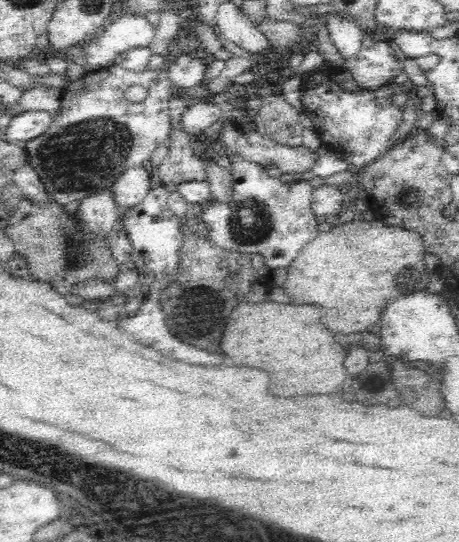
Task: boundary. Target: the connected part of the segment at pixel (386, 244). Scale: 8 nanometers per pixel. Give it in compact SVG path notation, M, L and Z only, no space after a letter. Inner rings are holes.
M366 220L349 221L340 226L333 226L329 231L318 232L318 235L312 241L305 243L300 249L300 255L297 255L287 267L286 281L284 281L284 289L290 297L290 301L294 305L320 305L322 307L322 323L324 327L336 331L336 333L360 333L360 331L366 331L368 327L372 327L374 323L378 323L380 319L380 313L382 309L398 295L404 295L404 293L412 293L412 291L420 291L420 289L426 289L428 287L428 279L431 275L424 271L424 265L422 265L422 239L420 234L416 232L410 232L400 227L390 227L384 225L380 220L372 221L368 223Z

